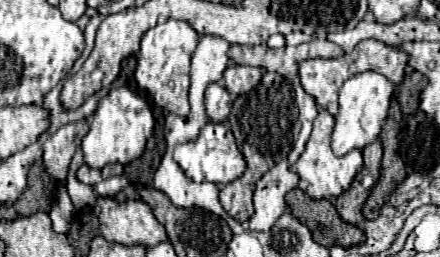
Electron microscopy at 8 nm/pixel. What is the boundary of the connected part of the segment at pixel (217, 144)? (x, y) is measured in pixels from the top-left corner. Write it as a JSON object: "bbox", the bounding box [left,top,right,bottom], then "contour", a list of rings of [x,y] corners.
{"bbox":[174,122,246,184],"contour":[[[208,122],[200,130],[196,140],[178,144],[174,150],[174,160],[180,164],[184,174],[192,178],[194,182],[214,182],[214,184],[228,184],[236,180],[238,176],[242,176],[244,166],[246,166],[240,150],[236,148],[230,128],[220,122]]]}

